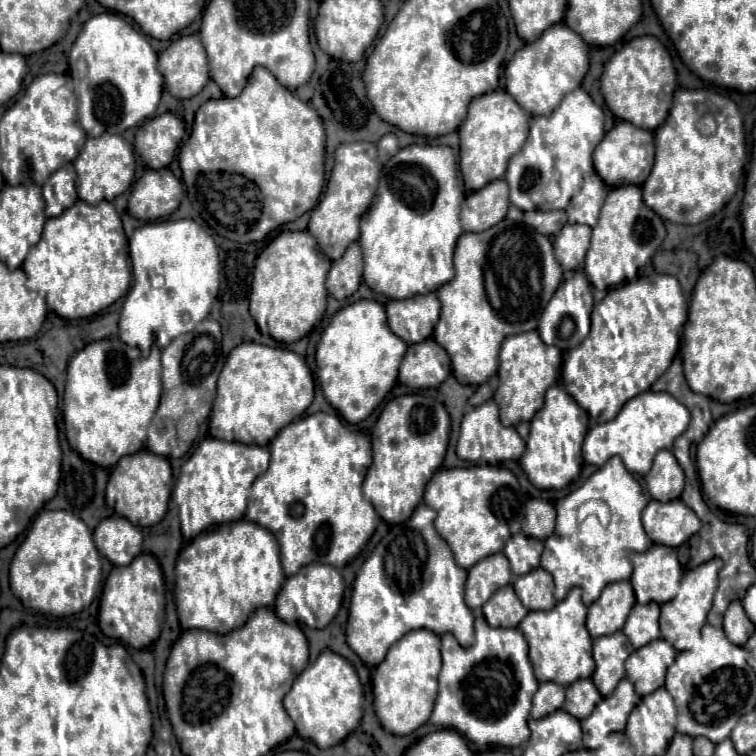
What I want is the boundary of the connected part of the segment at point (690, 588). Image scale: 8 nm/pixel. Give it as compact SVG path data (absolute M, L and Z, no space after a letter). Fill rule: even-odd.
M710 558L708 562L704 562L692 570L686 570L680 580L680 590L678 590L676 598L662 604L660 634L662 634L662 638L668 638L668 642L672 642L672 646L676 646L678 652L694 650L700 644L700 630L706 624L706 616L712 608L718 572L722 570L722 566L724 566L722 558Z

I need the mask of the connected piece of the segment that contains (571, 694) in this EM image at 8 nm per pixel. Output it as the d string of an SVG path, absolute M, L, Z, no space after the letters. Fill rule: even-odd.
M590 678L576 680L574 684L570 684L566 688L566 702L564 702L562 710L572 714L574 718L582 720L596 708L596 704L600 700L602 700L602 694L596 690L596 686L592 684Z

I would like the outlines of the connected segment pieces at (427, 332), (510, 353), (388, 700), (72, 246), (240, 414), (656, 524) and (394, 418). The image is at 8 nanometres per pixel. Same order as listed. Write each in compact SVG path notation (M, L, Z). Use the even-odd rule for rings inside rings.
M436 292L408 300L390 300L386 304L386 316L390 330L406 344L422 342L432 336L440 316L440 300L436 298Z
M536 330L508 336L500 350L500 366L498 366L500 384L494 392L494 402L500 408L500 422L504 426L514 426L522 420L524 422L532 420L536 410L540 410L540 406L544 404L546 390L552 384L556 384L560 366L562 366L560 350L556 350L556 346L544 346Z
M414 630L394 642L384 658L374 668L374 710L386 732L406 736L422 726L432 712L436 698L436 678L440 672L440 636L430 630Z
M78 200L74 206L64 210L64 214L56 218L48 218L44 224L42 238L28 252L22 270L28 276L28 282L34 290L42 292L50 310L54 310L62 318L86 318L116 302L132 282L132 272L128 268L128 238L122 230L120 216L116 214L110 202L100 202L96 206Z
M244 342L236 346L218 378L218 392L210 412L210 434L226 442L268 446L270 440L314 398L312 374L298 354L264 344Z
M650 500L642 512L642 524L654 544L678 548L702 526L700 518L682 500Z
M424 394L392 398L372 430L372 466L362 484L364 496L388 524L406 522L422 502L424 486L442 466L450 434L450 416L442 402Z

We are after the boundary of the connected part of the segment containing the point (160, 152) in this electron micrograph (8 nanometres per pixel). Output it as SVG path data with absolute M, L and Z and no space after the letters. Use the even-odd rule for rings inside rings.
M166 112L144 122L134 138L134 150L148 168L166 168L184 138L184 124L174 114Z

